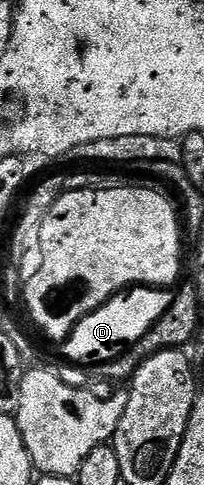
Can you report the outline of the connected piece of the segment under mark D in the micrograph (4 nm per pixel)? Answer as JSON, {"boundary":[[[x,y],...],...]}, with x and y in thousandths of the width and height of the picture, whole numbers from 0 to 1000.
{"boundary":[[[623,581],[578,590],[578,598],[500,612],[485,631],[422,639],[387,662],[353,666],[353,682],[294,707],[309,732],[382,753],[446,757],[569,742],[794,656],[853,608],[858,598],[824,586]]]}

